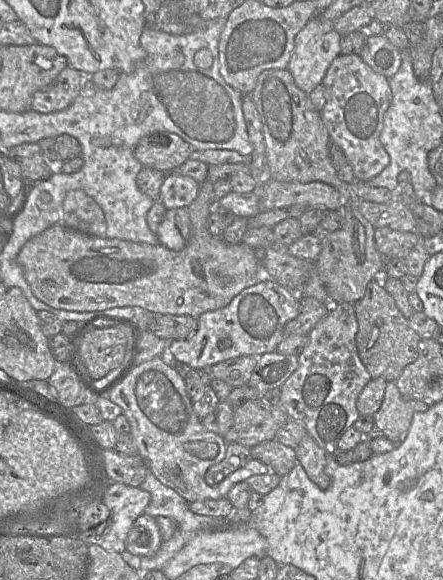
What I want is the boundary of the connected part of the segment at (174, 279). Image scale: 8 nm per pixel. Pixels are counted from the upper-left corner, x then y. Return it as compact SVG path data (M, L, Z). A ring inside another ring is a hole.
M205 180L200 185L198 195L187 207L191 221L191 231L186 246L180 251L170 250L160 243L151 245L117 238L95 237L84 234L75 229L68 228L61 223L55 224L40 234L32 237L20 249L17 256L17 262L23 270L24 277L33 295L50 307L75 312L103 311L115 307L140 307L144 310L153 312L154 314L189 315L198 318L204 312L217 310L227 306L242 290L257 284L264 276L262 271L262 263L258 259L254 249L243 242L238 244L226 243L221 236L213 236L210 233L208 228L208 218L211 211L215 207L215 205L213 205L213 186L214 183L209 180Z

